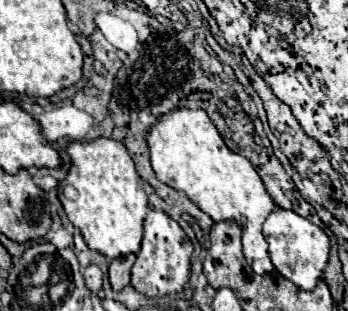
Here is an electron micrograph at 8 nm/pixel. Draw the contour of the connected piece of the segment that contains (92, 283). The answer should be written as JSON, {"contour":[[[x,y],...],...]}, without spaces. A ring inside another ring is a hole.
{"contour":[[[88,264],[86,270],[84,270],[84,280],[86,280],[86,286],[92,290],[92,292],[98,292],[102,288],[102,272],[96,264]]]}

